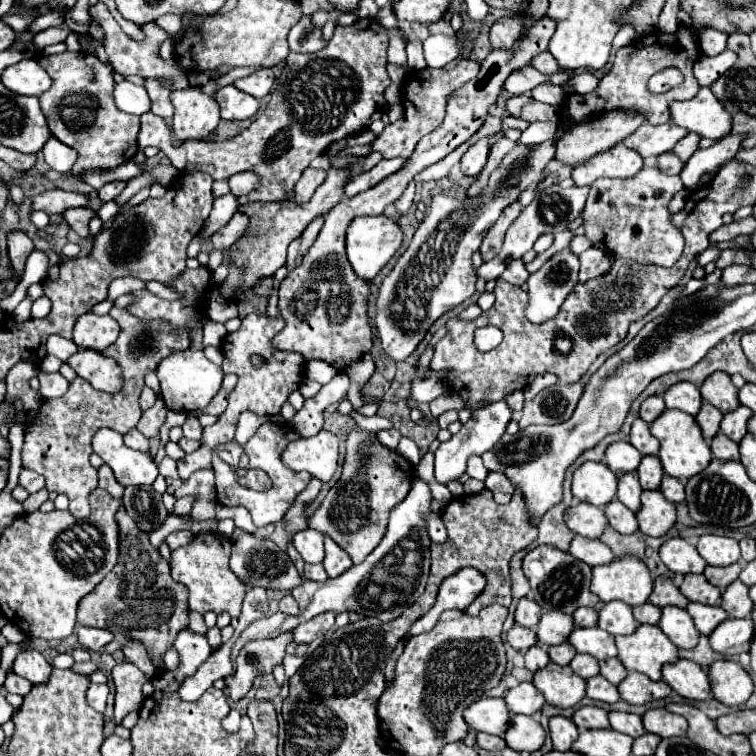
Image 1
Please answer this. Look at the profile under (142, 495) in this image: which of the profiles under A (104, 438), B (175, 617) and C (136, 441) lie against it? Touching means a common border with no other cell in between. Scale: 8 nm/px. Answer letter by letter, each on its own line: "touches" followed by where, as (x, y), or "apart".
A: touches (138, 485)
B: touches (135, 520)
C: apart

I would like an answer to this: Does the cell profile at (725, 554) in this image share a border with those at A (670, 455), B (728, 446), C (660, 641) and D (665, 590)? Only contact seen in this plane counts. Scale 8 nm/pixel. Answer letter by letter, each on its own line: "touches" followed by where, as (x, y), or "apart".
A: apart
B: apart
C: apart
D: apart

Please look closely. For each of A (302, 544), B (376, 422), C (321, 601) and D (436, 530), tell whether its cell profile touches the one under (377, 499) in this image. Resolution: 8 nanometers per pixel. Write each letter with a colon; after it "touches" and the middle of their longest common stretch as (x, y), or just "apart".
A: touches (317, 530)
B: touches (366, 430)
C: touches (386, 525)
D: apart

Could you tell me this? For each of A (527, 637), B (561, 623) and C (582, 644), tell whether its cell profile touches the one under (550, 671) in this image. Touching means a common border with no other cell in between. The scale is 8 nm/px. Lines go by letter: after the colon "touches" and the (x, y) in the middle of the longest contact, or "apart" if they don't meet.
A: apart
B: apart
C: apart

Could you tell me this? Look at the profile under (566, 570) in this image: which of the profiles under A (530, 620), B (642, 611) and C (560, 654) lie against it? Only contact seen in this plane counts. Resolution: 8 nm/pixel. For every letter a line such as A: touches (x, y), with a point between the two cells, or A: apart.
A: touches (536, 602)
B: apart
C: apart

